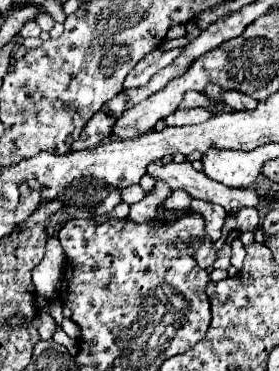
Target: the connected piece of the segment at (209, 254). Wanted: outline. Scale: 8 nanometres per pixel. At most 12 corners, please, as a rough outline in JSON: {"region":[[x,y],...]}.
{"region":[[211,238],[195,240],[197,264],[211,268],[217,250]]}

